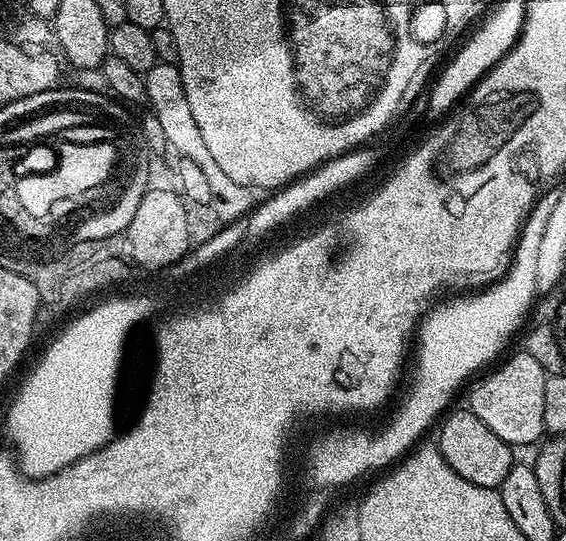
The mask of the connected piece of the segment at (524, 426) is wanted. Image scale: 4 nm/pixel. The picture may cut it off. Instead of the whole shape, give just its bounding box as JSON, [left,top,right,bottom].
[468,349,548,448]

